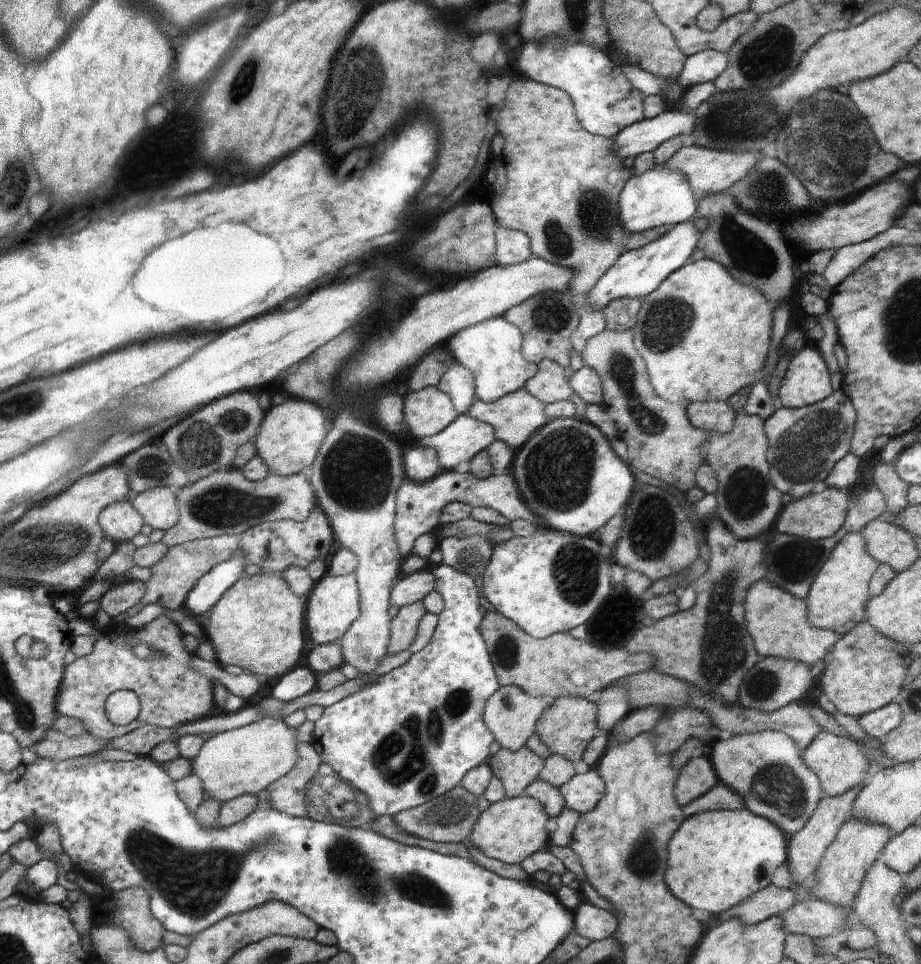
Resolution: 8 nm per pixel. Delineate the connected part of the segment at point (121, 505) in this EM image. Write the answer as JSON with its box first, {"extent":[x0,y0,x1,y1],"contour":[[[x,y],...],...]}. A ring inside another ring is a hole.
{"extent":[100,497,144,544],"contour":[[[131,497],[108,505],[100,515],[100,524],[104,532],[107,532],[116,544],[130,541],[140,532],[144,523],[142,515],[131,503]]]}

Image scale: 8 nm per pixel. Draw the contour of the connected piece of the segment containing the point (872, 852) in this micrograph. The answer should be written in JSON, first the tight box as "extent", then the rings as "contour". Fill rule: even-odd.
{"extent":[813,817,895,907],"contour":[[[860,817],[847,819],[837,832],[836,838],[824,851],[816,868],[819,882],[813,889],[813,898],[852,907],[851,902],[858,892],[860,883],[864,880],[866,871],[872,863],[875,863],[876,857],[881,856],[881,850],[894,835],[895,832],[883,824]]]}

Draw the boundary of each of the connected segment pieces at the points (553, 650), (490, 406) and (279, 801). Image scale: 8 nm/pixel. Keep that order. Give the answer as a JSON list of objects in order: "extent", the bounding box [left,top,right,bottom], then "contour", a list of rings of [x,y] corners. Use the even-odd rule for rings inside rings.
[{"extent":[479,607,657,697],"contour":[[[489,607],[484,613],[484,624],[479,624],[479,627],[479,631],[484,632],[483,639],[488,640],[487,648],[492,648],[492,660],[496,660],[496,672],[500,672],[499,683],[517,686],[533,697],[588,696],[595,690],[602,691],[604,687],[617,680],[624,680],[627,676],[652,670],[657,660],[650,653],[631,653],[624,648],[606,650],[600,648],[599,644],[592,643],[589,638],[580,640],[568,633],[556,633],[543,639],[536,639],[525,633],[515,622]]]},{"extent":[467,388,548,452],"contour":[[[525,388],[508,393],[502,399],[494,402],[486,402],[476,398],[467,410],[467,415],[491,424],[495,428],[496,437],[504,441],[514,452],[522,447],[539,428],[546,426],[548,422],[546,405],[540,399],[532,396]]]},{"extent":[267,742,333,823],"contour":[[[298,742],[297,751],[299,759],[294,768],[267,786],[270,792],[269,806],[290,816],[310,817],[315,821],[332,823],[333,818],[330,818],[328,812],[318,810],[318,806],[306,798],[307,784],[317,775],[322,763],[320,757],[310,743]]]}]

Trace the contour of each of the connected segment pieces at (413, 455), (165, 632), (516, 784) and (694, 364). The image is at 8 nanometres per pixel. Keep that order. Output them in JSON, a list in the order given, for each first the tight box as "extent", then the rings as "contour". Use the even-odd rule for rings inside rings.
[{"extent":[406,445,441,483],"contour":[[[414,445],[407,452],[407,473],[406,478],[421,483],[430,480],[441,471],[437,461],[437,452],[434,449]]]},{"extent":[58,612,212,740],"contour":[[[169,612],[139,629],[130,629],[126,623],[108,627],[90,656],[76,658],[68,666],[68,676],[64,676],[63,680],[64,688],[60,687],[58,709],[61,715],[74,717],[82,723],[87,733],[108,740],[126,735],[144,725],[172,728],[206,717],[212,708],[212,684],[209,678],[188,668],[192,655],[180,644],[178,626],[169,617]],[[124,638],[136,638],[162,654],[160,658],[140,660],[132,654],[132,648],[124,642]],[[120,689],[133,690],[141,704],[136,720],[122,726],[108,720],[104,706],[108,696]]]},{"extent":[487,747,547,798],"contour":[[[502,747],[487,760],[494,777],[498,777],[505,788],[506,798],[522,795],[524,789],[542,774],[547,760],[528,747],[516,752]]]},{"extent":[603,259,773,403],"contour":[[[704,259],[683,264],[678,271],[674,271],[667,279],[664,279],[660,286],[654,292],[642,299],[620,297],[611,300],[603,308],[605,316],[605,328],[613,331],[623,331],[630,329],[633,331],[633,343],[636,350],[643,356],[647,363],[648,376],[651,379],[651,385],[656,394],[664,400],[672,403],[682,402],[691,403],[708,402],[708,401],[726,401],[731,398],[735,392],[742,390],[744,387],[750,387],[756,381],[764,377],[765,359],[767,359],[768,346],[772,332],[773,306],[766,300],[758,289],[753,286],[738,282],[719,262],[710,259]]]}]

